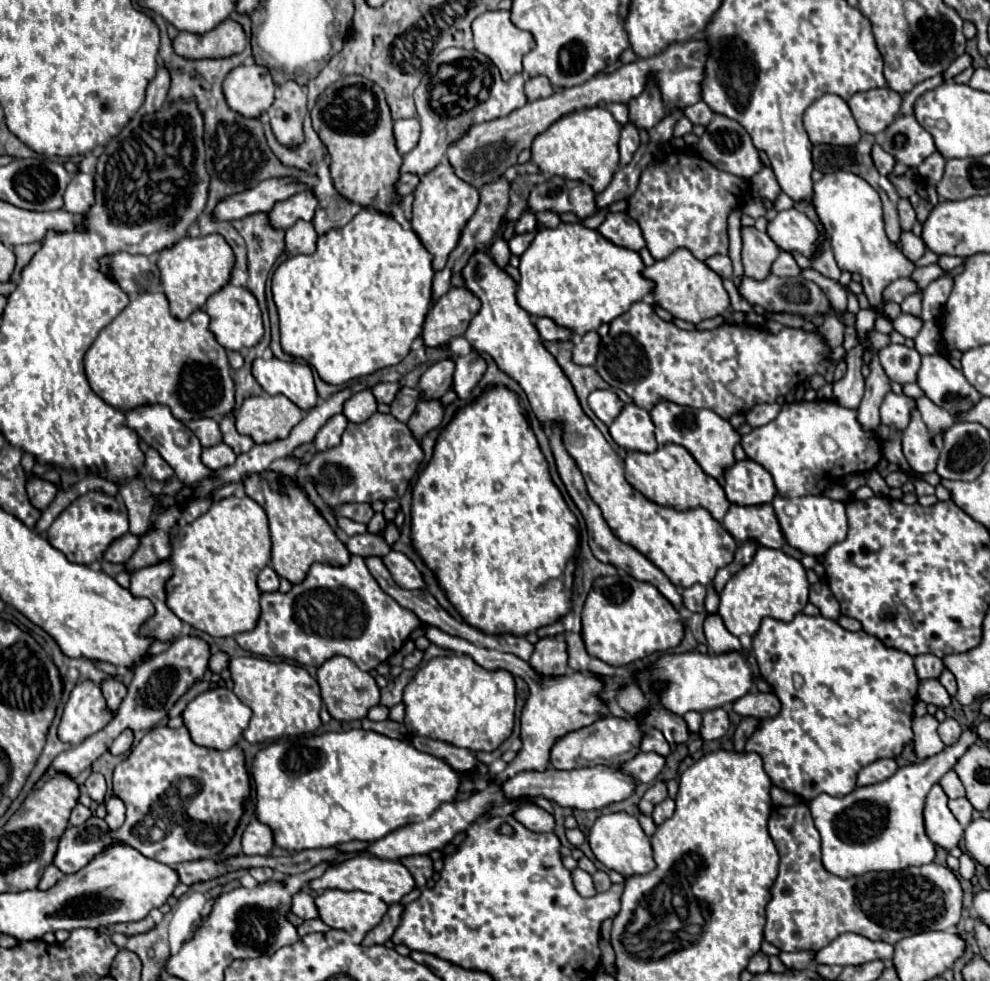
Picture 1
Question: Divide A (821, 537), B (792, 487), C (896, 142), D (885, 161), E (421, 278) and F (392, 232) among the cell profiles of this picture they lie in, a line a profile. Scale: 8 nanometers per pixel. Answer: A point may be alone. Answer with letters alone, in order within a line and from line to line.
A
B
C
D
E F

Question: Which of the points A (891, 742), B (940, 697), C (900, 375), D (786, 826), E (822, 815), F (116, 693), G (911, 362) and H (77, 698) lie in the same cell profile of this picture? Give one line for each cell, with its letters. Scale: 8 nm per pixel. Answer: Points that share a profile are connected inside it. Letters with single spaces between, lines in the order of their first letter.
A
B
C G
D
E
F
H

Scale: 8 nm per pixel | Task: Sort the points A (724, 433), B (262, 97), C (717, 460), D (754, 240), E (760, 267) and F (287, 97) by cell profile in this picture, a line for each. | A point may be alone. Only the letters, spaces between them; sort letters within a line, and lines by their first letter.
A C
B
D E
F

